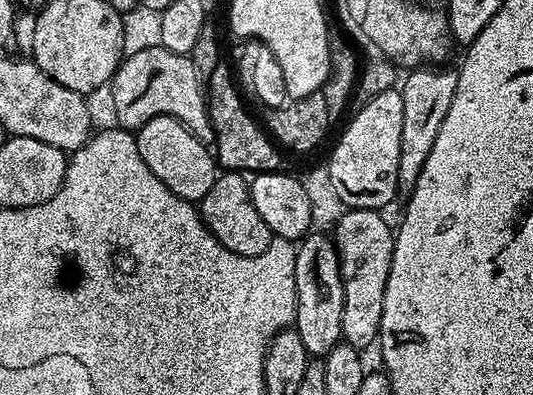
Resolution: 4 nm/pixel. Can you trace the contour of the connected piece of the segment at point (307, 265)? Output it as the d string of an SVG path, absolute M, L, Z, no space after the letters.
M309 234L300 241L295 258L295 290L297 319L295 327L310 357L324 358L331 349L342 343L343 278L337 246L328 235Z

